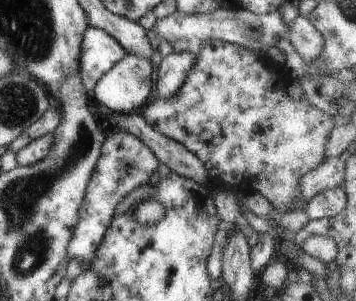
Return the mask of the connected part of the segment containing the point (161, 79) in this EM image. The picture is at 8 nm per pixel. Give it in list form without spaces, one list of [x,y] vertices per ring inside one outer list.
[[[189,51],[173,52],[162,57],[155,83],[157,98],[171,96],[182,85],[195,61],[196,56]]]

